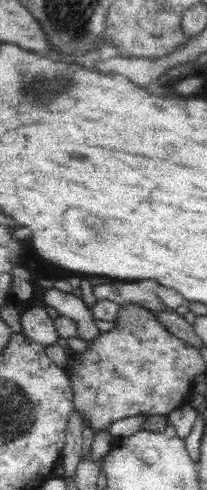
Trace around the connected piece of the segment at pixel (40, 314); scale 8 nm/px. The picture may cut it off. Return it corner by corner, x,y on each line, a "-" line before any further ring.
32,307
21,312
20,323
24,334
43,348
57,344
59,336
55,330
54,320
44,307

